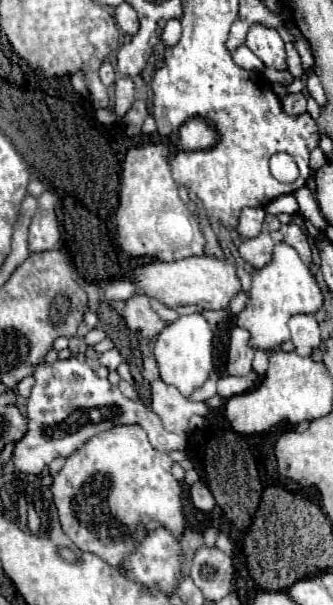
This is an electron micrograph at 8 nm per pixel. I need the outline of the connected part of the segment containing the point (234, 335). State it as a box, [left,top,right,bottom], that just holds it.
[228,327,254,375]

